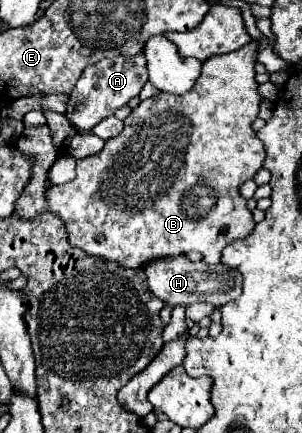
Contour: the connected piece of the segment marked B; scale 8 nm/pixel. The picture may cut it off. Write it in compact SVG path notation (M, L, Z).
M252 39L238 51L206 59L190 93L158 93L142 101L124 119L124 131L118 137L108 139L100 153L76 161L76 177L70 183L54 185L46 191L46 209L64 221L70 245L88 255L136 269L150 259L186 255L190 251L200 251L206 263L216 265L228 243L248 237L256 223L238 187L254 179L264 163L264 145L252 131L258 103L262 101L254 79L258 47L260 41Z

